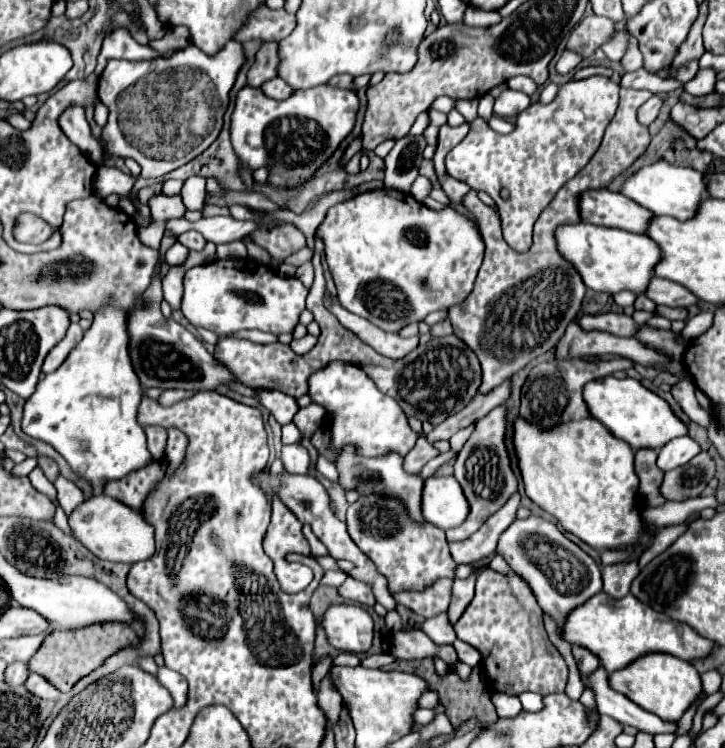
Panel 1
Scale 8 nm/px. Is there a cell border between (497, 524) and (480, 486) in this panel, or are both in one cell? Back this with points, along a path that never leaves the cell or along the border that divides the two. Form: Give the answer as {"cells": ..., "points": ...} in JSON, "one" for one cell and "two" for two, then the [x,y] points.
{"cells":"two","points":[[462,541],[473,536],[474,532],[477,532],[482,527],[482,524],[485,524],[486,520],[489,520],[490,516],[493,516],[517,491]]}

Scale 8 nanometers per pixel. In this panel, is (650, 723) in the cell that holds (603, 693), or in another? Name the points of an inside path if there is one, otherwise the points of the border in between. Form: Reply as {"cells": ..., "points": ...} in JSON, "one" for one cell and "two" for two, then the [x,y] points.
{"cells":"one","points":[[638,715]]}

